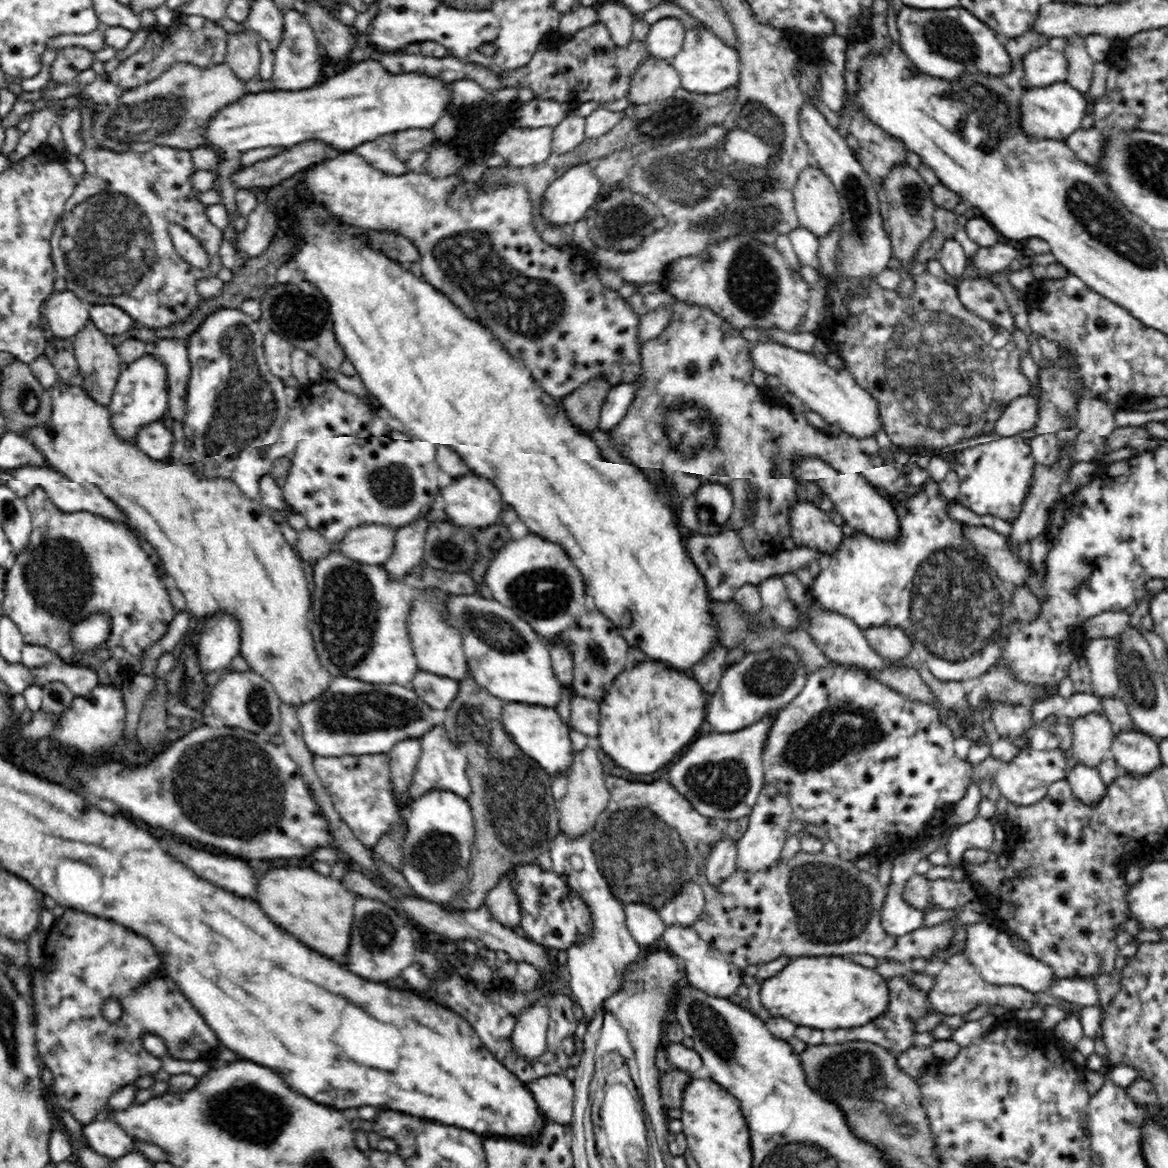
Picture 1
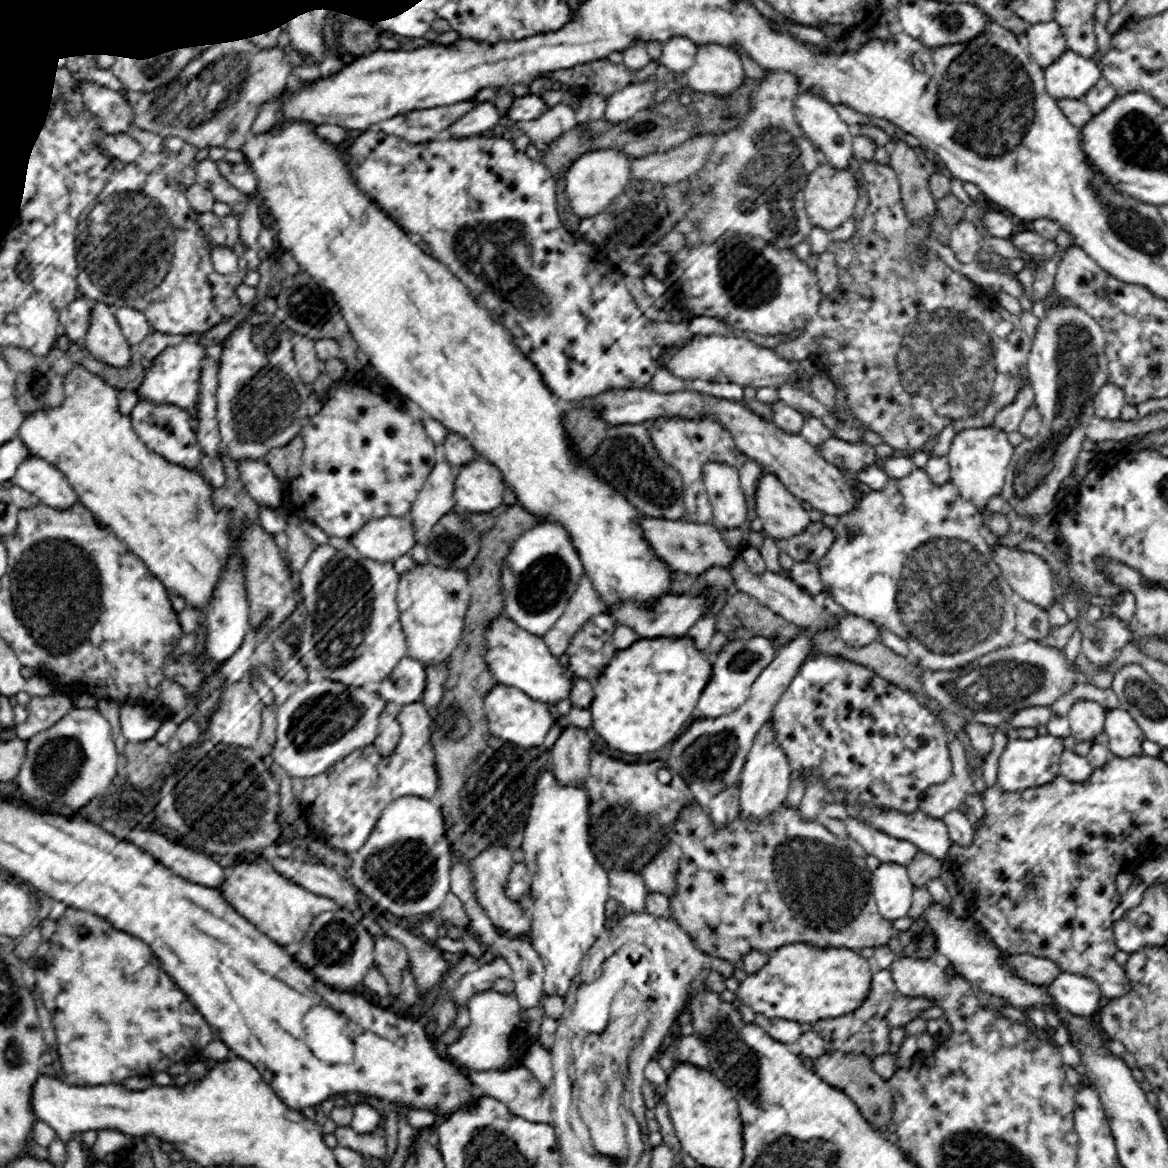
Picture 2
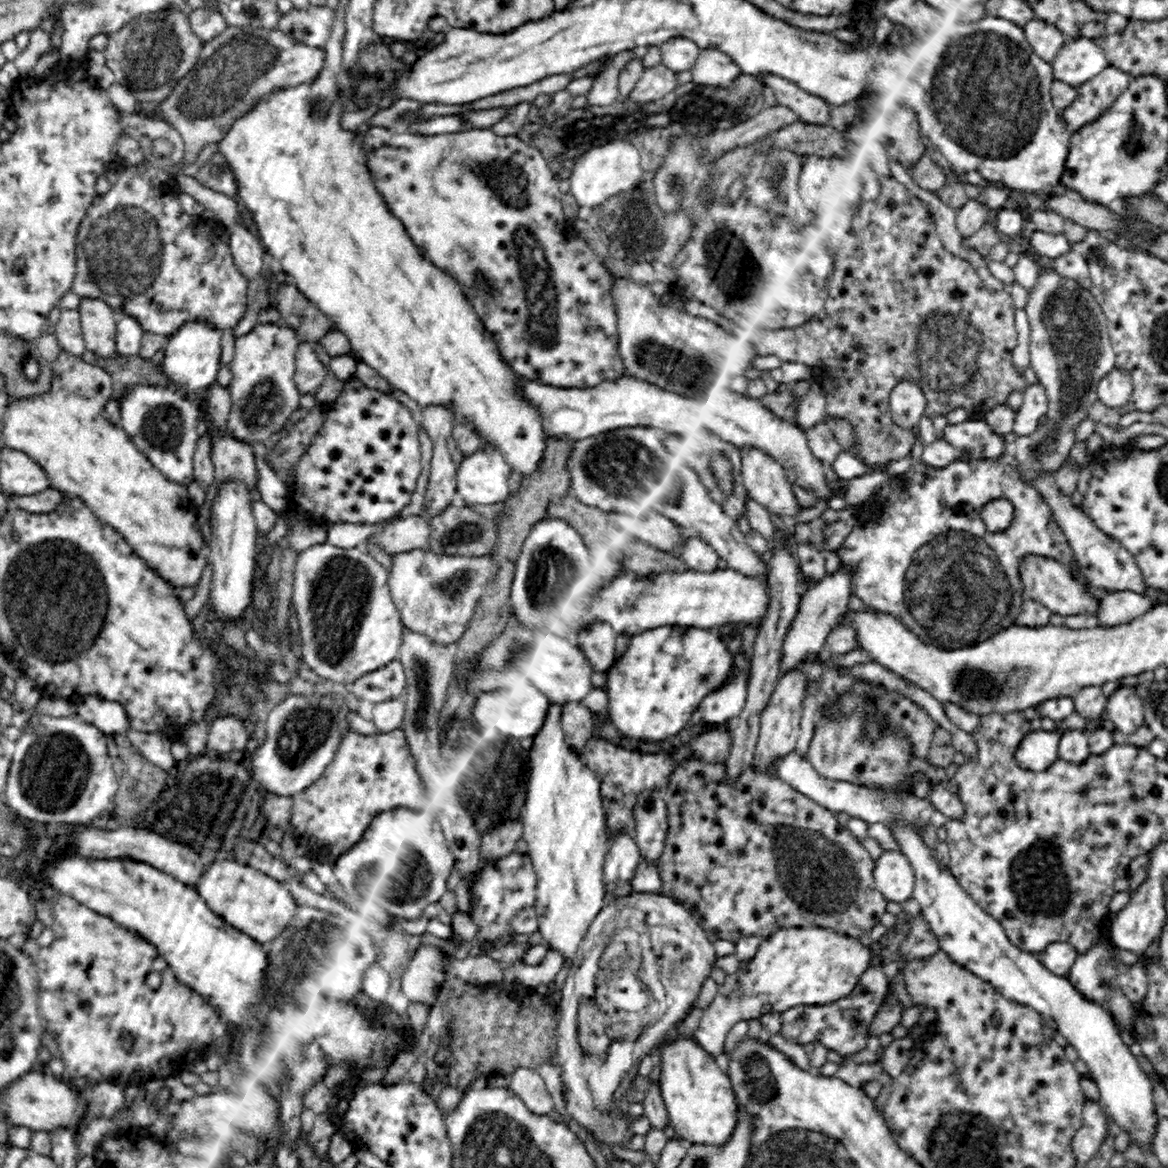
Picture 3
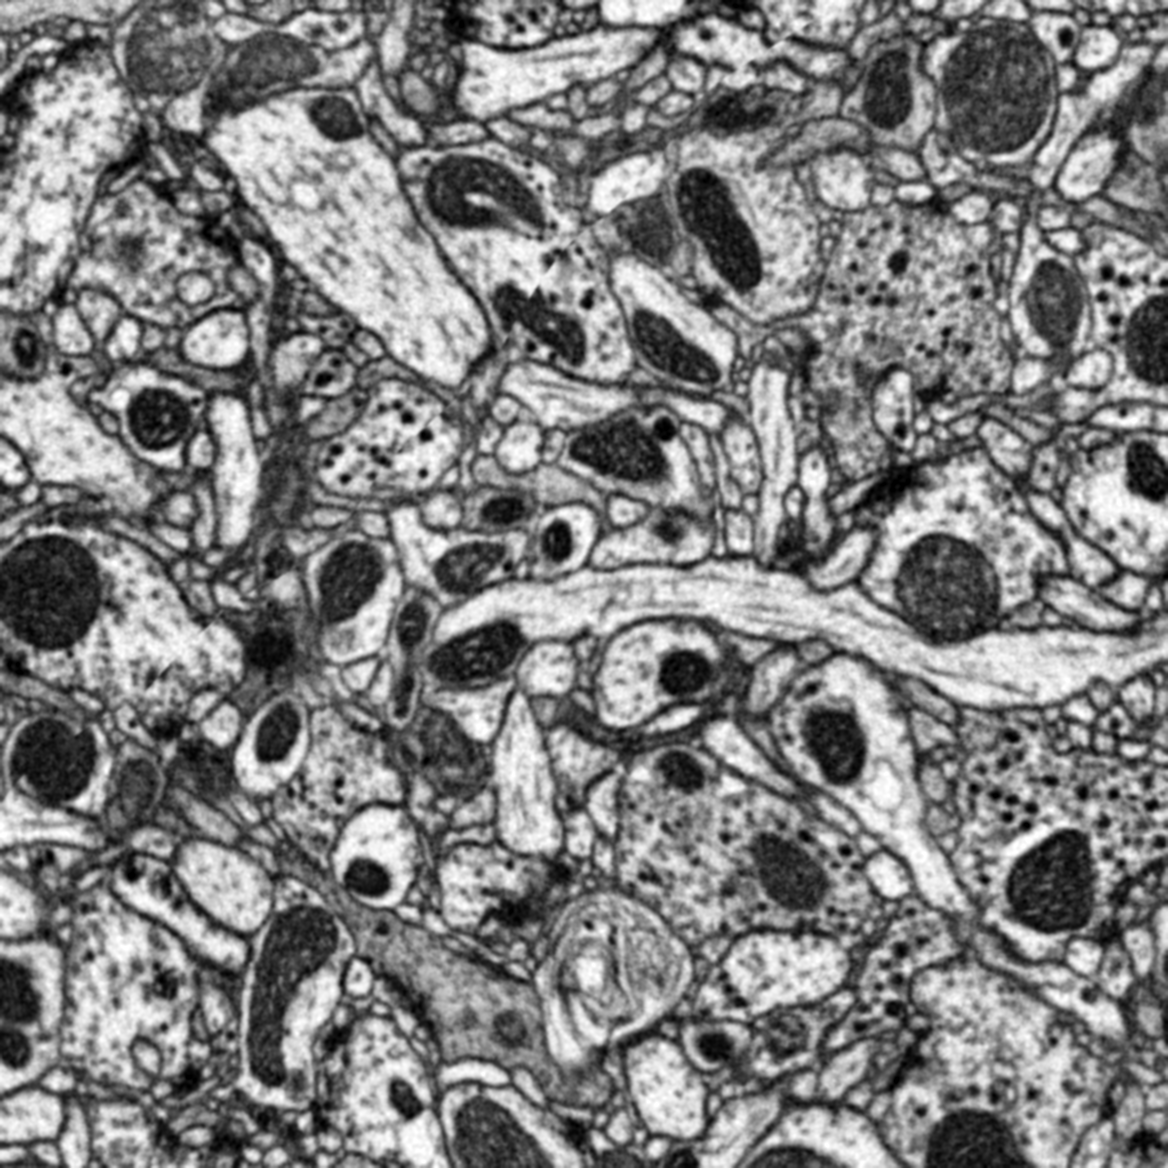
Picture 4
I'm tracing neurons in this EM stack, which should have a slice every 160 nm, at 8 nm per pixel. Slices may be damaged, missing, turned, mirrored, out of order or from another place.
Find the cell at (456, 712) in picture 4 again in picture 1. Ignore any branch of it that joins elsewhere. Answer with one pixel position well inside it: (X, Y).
(542, 734)

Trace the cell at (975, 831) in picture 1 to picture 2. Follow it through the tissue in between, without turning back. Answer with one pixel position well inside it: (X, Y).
(931, 836)

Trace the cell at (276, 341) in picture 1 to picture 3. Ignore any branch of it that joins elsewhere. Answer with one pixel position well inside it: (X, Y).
(309, 373)

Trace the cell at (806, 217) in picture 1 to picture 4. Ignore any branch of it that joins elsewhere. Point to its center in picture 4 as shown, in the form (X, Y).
(840, 180)

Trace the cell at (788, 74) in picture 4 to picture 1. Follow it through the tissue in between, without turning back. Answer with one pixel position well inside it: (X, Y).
(865, 246)

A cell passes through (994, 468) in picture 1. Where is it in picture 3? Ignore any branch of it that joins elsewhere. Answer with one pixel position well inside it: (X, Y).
(976, 437)

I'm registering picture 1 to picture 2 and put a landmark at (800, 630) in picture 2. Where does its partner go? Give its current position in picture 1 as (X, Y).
(813, 642)

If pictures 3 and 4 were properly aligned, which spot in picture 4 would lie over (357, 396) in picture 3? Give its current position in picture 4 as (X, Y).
(382, 395)

